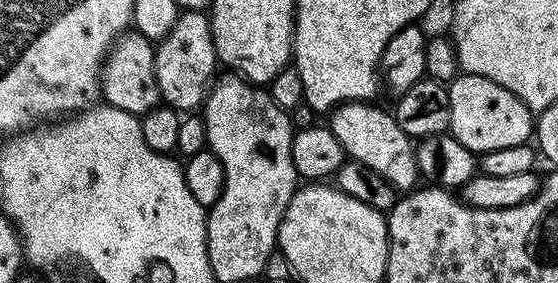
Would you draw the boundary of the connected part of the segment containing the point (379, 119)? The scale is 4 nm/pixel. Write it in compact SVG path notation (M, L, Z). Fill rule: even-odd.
M370 101L366 102L345 102L342 106L336 106L330 111L329 129L333 132L333 136L337 136L337 140L341 140L341 148L344 155L350 161L359 163L364 171L372 170L379 178L384 178L391 186L396 186L399 192L410 192L416 189L417 180L420 181L421 175L417 168L417 160L415 159L415 146L413 140L401 128L401 124L397 124L394 113L390 109L382 110L379 106L371 106Z

